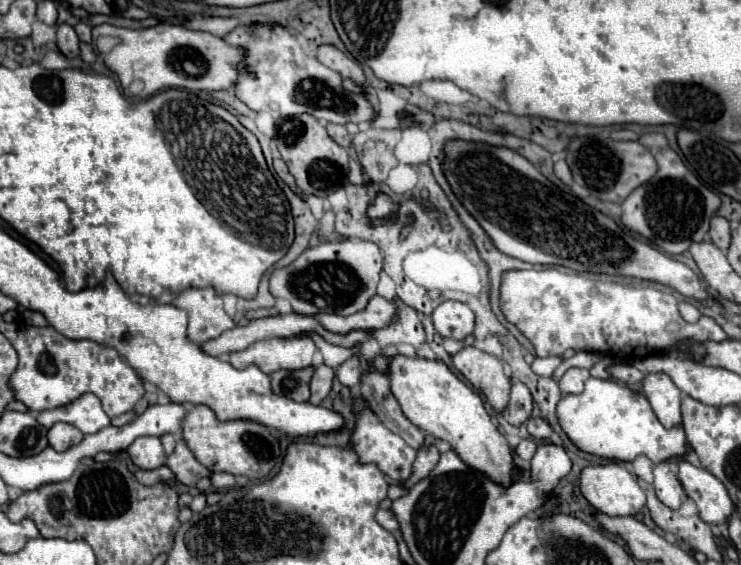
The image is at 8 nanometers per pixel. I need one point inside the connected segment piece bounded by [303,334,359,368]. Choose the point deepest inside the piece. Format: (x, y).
(334, 356)

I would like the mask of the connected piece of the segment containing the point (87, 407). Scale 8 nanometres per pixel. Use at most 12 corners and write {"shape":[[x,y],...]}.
{"shape":[[91,392],[67,406],[39,412],[45,428],[55,422],[95,434],[111,424]]}

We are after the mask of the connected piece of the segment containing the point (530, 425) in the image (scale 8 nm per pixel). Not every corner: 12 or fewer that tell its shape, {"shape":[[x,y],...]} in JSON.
{"shape":[[529,418],[527,430],[537,440],[551,434],[543,418]]}

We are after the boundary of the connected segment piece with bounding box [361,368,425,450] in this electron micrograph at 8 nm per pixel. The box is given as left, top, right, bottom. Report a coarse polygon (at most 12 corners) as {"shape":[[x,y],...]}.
{"shape":[[363,370],[361,396],[379,420],[411,448],[425,434],[407,420],[389,378]]}

